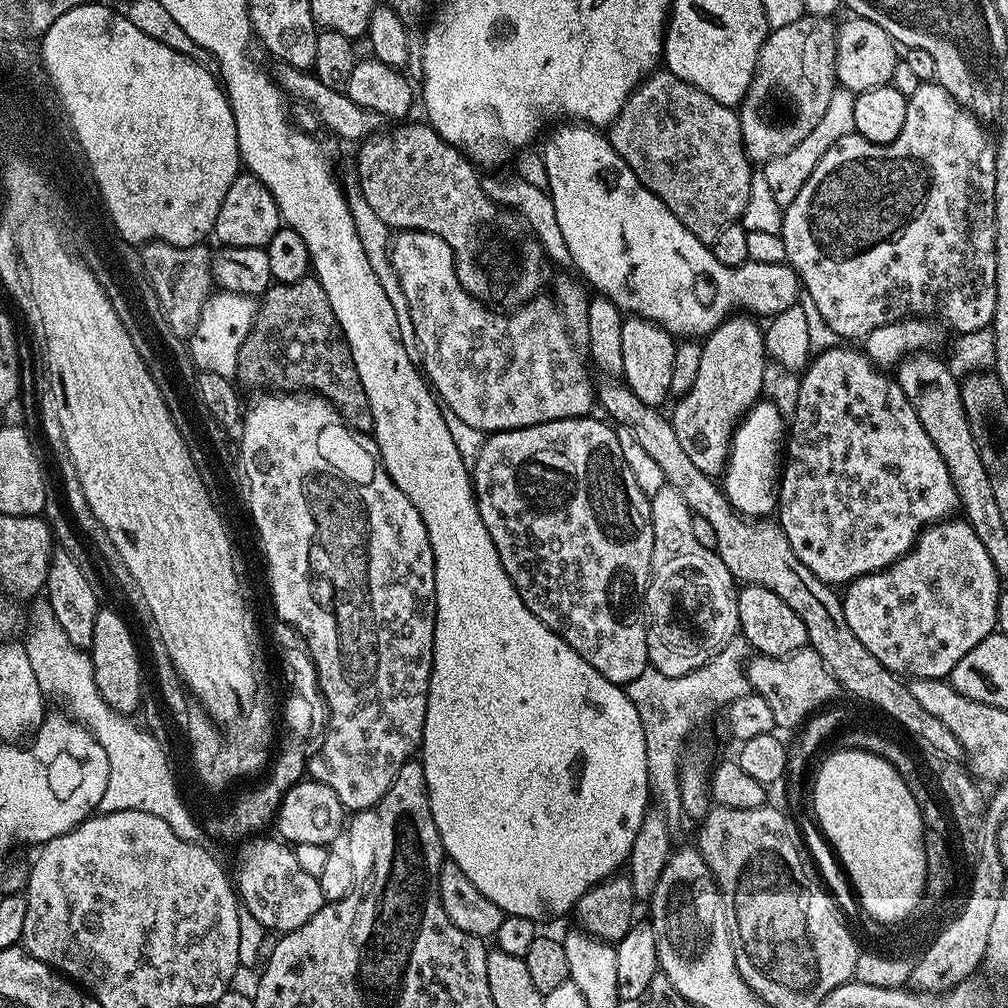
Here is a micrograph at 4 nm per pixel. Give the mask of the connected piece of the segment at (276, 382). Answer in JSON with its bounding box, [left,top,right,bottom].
[235,278,372,434]

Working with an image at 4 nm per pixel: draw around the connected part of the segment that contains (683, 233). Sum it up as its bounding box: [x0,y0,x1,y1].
[542,122,802,338]

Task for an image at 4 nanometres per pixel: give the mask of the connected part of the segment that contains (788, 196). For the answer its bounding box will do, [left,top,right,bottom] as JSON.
[762,86,855,208]

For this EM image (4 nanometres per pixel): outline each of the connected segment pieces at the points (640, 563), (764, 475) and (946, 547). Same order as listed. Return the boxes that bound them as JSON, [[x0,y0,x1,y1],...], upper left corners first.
[[470,414,654,686],[722,399,786,518],[842,518,1002,680]]

